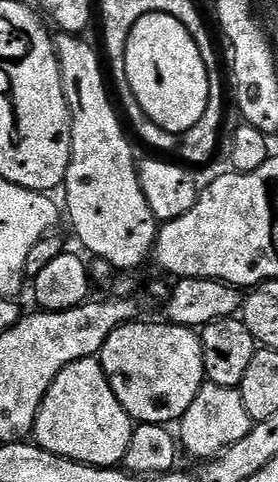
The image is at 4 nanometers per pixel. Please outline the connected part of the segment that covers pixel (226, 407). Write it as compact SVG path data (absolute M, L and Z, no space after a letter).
M206 381L196 393L192 405L188 405L182 415L176 427L176 435L185 454L187 451L194 459L210 461L236 445L236 441L248 437L251 426L252 420L248 417L248 409L244 409L241 390Z

